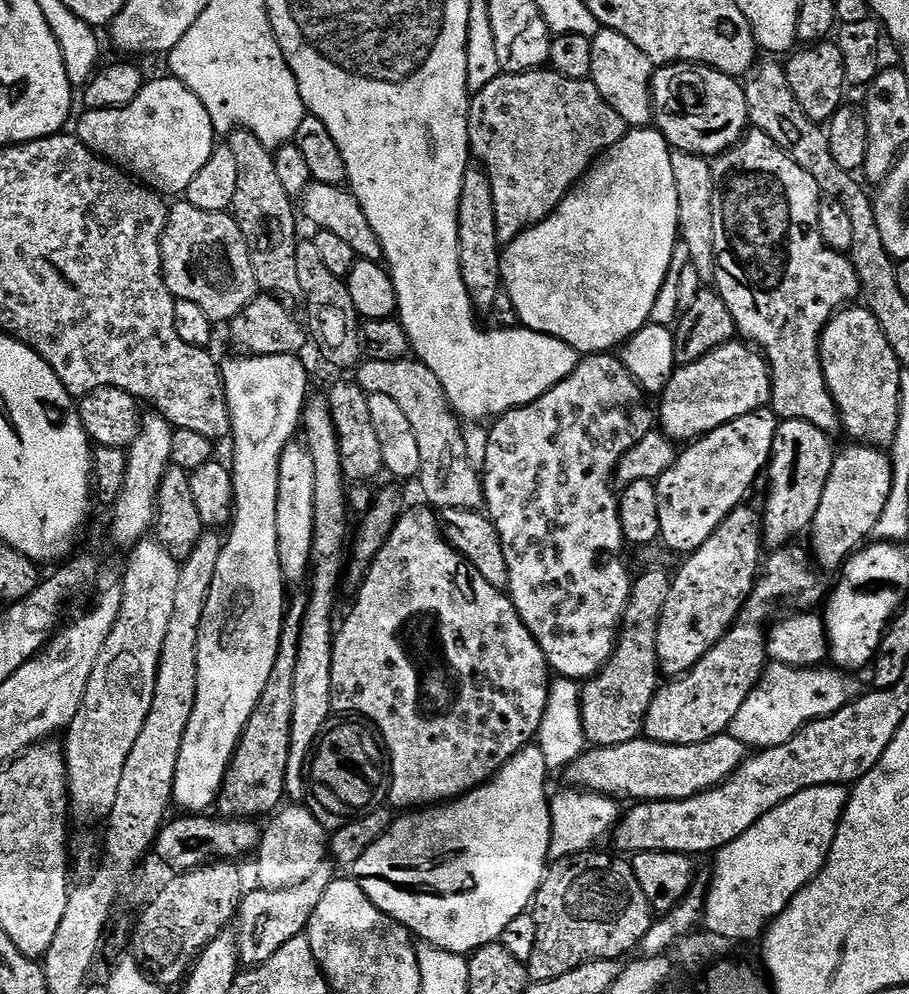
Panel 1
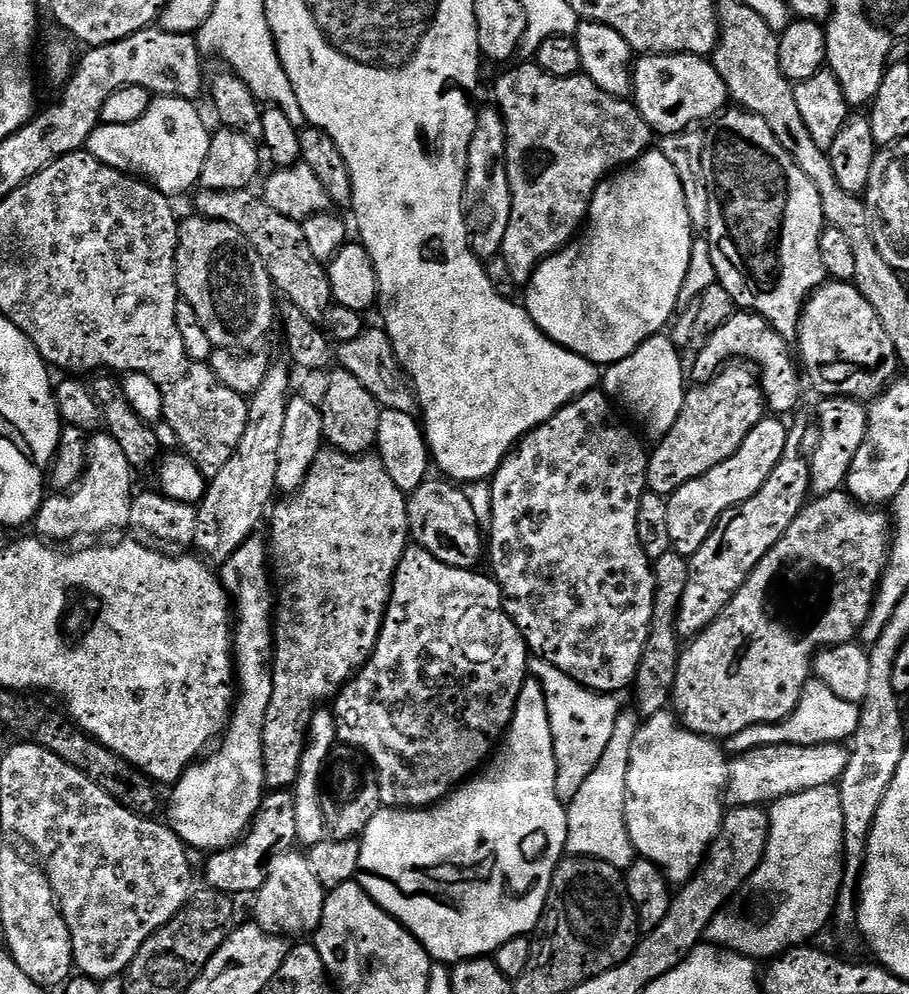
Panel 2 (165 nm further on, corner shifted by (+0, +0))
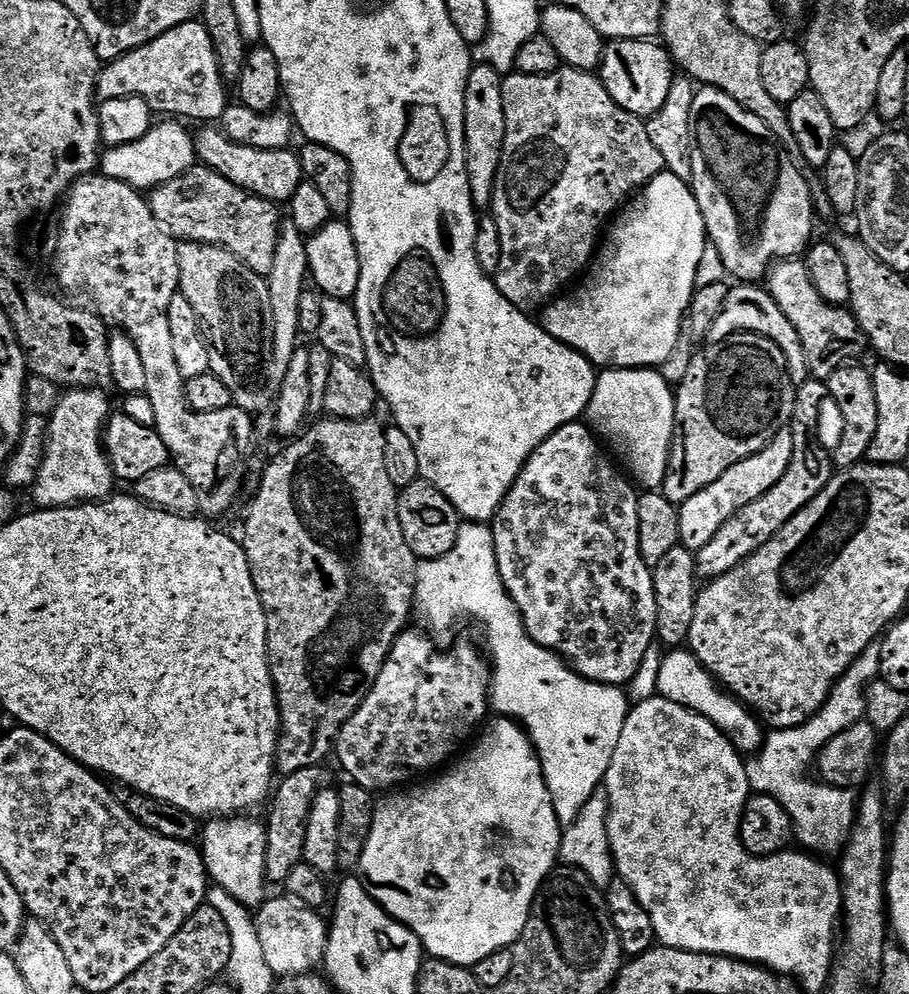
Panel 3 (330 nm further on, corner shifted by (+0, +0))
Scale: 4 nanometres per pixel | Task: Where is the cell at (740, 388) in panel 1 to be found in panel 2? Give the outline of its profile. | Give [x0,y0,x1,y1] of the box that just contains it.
[690,310,802,414]

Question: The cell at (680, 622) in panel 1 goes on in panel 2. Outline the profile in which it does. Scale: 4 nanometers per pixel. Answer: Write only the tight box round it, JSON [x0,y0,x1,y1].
[676,423,812,641]

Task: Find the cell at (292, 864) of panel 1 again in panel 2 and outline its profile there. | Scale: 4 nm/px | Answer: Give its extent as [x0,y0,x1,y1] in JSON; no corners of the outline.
[255,850,326,938]

